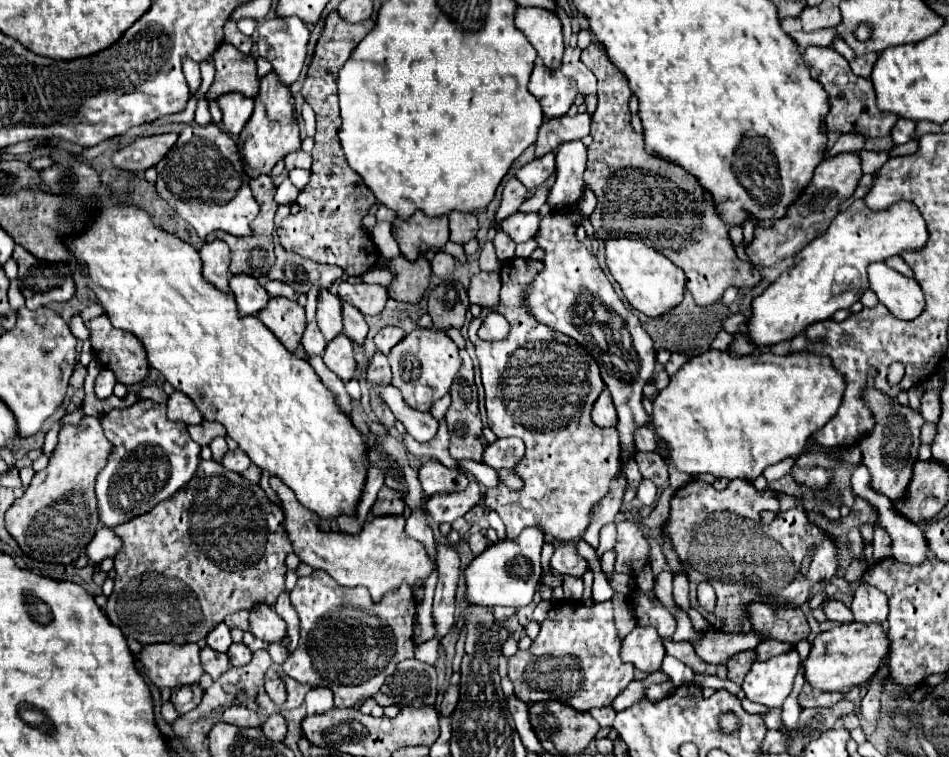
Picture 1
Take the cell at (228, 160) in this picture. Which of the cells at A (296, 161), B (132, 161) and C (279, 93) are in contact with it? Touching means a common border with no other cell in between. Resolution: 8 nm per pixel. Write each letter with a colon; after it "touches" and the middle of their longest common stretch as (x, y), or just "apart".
A: apart
B: touches (168, 151)
C: touches (242, 158)

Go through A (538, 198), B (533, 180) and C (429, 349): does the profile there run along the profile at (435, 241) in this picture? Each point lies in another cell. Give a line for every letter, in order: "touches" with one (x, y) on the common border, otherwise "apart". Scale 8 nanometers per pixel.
A: apart
B: apart
C: apart

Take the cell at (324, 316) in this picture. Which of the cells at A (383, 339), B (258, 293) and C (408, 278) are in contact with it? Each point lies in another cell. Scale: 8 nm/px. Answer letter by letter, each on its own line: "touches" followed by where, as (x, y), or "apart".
A: apart
B: apart
C: apart

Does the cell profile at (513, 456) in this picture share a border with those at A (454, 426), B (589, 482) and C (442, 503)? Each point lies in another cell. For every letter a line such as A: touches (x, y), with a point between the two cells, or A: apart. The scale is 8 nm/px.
A: touches (483, 452)
B: touches (522, 442)
C: apart

